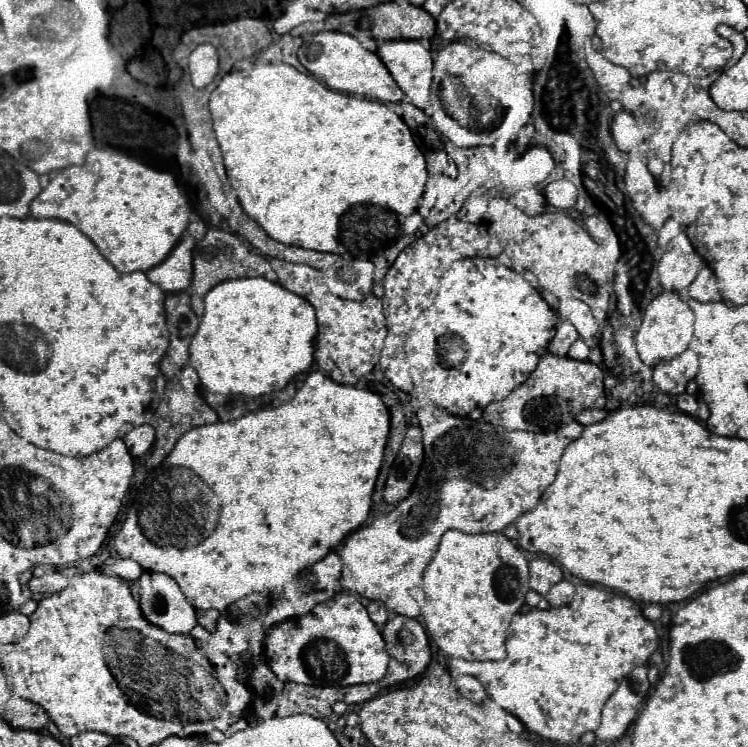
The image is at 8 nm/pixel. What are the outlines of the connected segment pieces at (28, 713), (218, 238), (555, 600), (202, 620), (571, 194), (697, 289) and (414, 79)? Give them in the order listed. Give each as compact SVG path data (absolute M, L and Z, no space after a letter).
M9 698L9 702L3 706L3 718L13 728L25 728L25 730L37 730L49 722L43 708L23 698Z
M207 230L205 236L195 244L195 252L193 252L193 258L195 258L195 266L193 266L193 280L191 280L191 286L187 288L189 296L191 296L191 306L193 310L201 316L203 314L203 306L201 306L201 298L203 294L215 286L217 282L221 280L227 280L227 278L245 278L245 276L261 276L261 278L267 278L271 282L277 282L277 274L273 272L273 268L269 266L269 262L253 252L247 244L247 240L243 238L235 238L235 234L231 232L221 232L221 230Z
M561 580L561 582L557 582L557 584L545 594L545 598L547 598L547 602L549 602L551 606L563 606L563 604L569 604L569 602L571 602L573 590L575 590L575 586L573 586L569 580Z
M199 610L199 612L197 612L197 622L199 622L199 626L203 626L203 628L209 630L209 632L215 628L217 618L219 618L219 612L217 612L217 610Z
M565 178L553 180L553 182L547 184L547 188L545 188L547 204L551 204L553 208L559 208L559 210L573 208L577 196L579 196L579 190L575 188L575 184L573 184L571 180L565 180Z
M701 266L697 278L689 286L689 296L699 302L717 302L721 300L721 292L717 288L717 278L709 266Z
M389 40L379 46L377 54L411 104L427 108L433 79L431 51L420 40Z

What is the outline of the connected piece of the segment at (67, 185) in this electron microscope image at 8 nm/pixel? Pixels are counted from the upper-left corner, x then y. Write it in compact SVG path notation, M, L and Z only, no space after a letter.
M95 148L83 166L63 168L31 202L33 218L57 218L85 232L119 272L147 272L177 244L192 209L171 172L151 168L135 156Z

